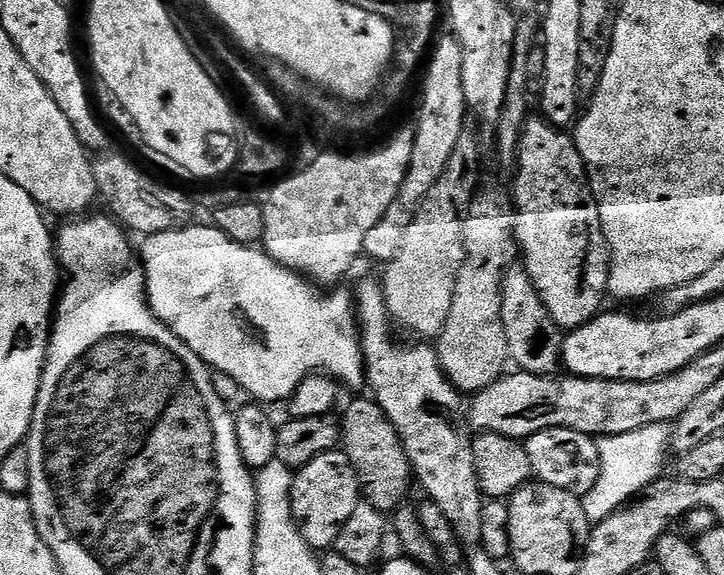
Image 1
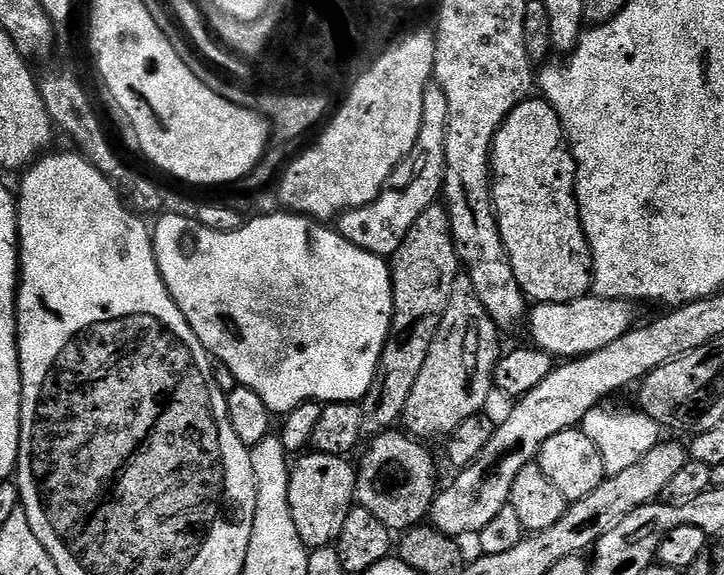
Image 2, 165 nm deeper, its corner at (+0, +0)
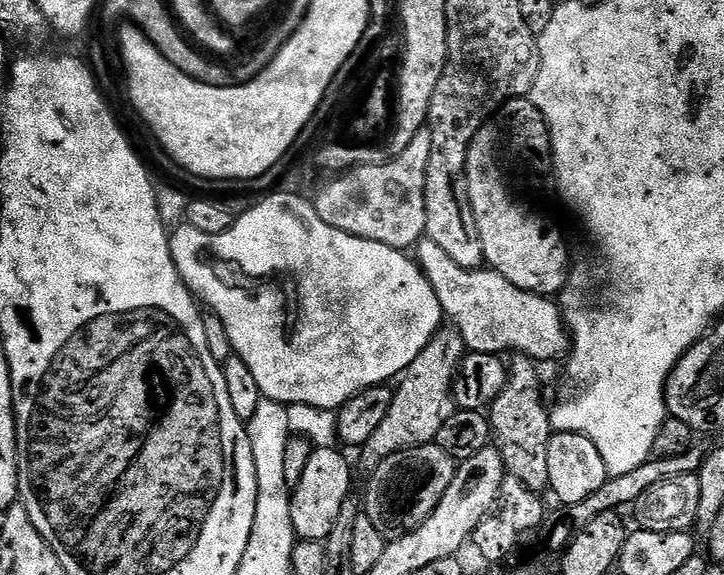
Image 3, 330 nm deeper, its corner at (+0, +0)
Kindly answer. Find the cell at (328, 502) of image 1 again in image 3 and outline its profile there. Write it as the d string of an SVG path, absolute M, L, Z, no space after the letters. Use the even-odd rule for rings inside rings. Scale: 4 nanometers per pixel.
M335 447L313 450L306 471L302 473L302 482L292 489L292 521L300 540L327 540L330 530L334 530L334 522L338 522L342 502L346 502L353 491L352 468L343 456L345 453L338 451Z

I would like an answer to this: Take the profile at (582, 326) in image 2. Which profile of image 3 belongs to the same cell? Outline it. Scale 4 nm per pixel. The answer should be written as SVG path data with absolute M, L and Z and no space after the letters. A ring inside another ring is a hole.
M427 238L416 245L414 260L430 282L434 294L438 294L438 302L442 306L445 317L462 334L464 347L468 352L516 353L543 362L543 360L556 360L560 355L561 359L569 351L570 337L564 326L564 313L555 299L522 290L514 286L514 282L506 282L506 278L502 278L502 274L497 272L458 266L458 262L451 260L433 240Z

